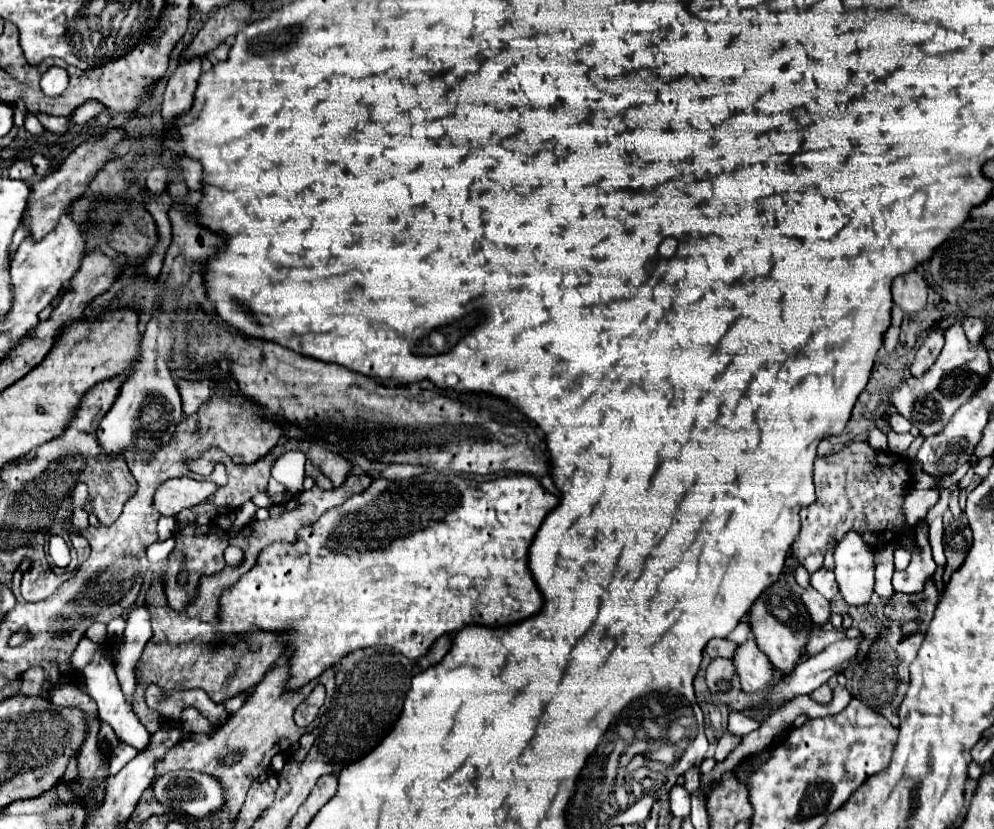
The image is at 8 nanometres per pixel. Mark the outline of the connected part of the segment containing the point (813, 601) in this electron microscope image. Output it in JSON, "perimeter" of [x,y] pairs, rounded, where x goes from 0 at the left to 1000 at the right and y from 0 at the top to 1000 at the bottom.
{"perimeter":[[[791,691],[791,694],[789,694],[789,701],[807,720],[807,725],[809,725],[809,730],[811,730],[815,744],[817,744],[819,756],[825,756],[825,754],[833,752],[833,747],[835,747],[835,725],[833,725],[833,723],[829,723],[829,720],[827,720],[821,710],[817,710],[817,708],[813,708],[813,710],[805,708],[805,706],[799,701],[799,694],[797,694],[797,691]]]}

